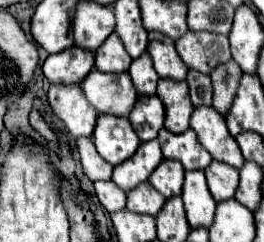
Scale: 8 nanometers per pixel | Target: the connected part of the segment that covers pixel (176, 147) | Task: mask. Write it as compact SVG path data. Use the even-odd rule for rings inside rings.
M187 129L183 135L171 135L169 131L159 131L159 143L165 159L181 161L185 171L207 169L211 165L211 155L201 147L193 129Z

